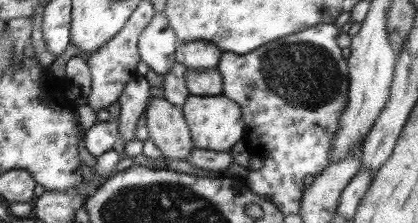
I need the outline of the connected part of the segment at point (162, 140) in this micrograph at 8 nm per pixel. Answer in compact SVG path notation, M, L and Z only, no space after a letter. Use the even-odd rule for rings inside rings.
M150 98L145 109L148 138L162 156L184 160L192 150L192 139L180 108L162 98Z

